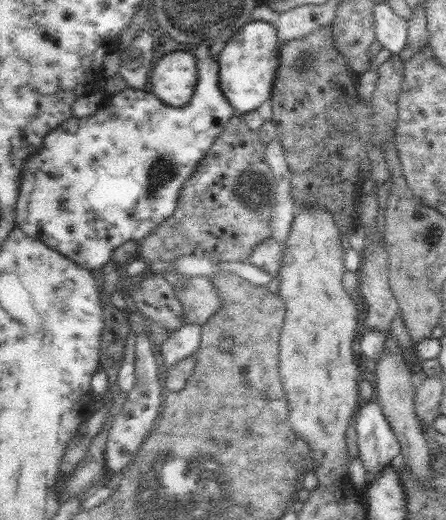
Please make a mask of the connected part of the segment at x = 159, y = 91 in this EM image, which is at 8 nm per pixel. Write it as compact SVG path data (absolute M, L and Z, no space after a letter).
M169 52L155 64L148 89L165 104L179 108L193 96L198 81L197 60L189 52Z

